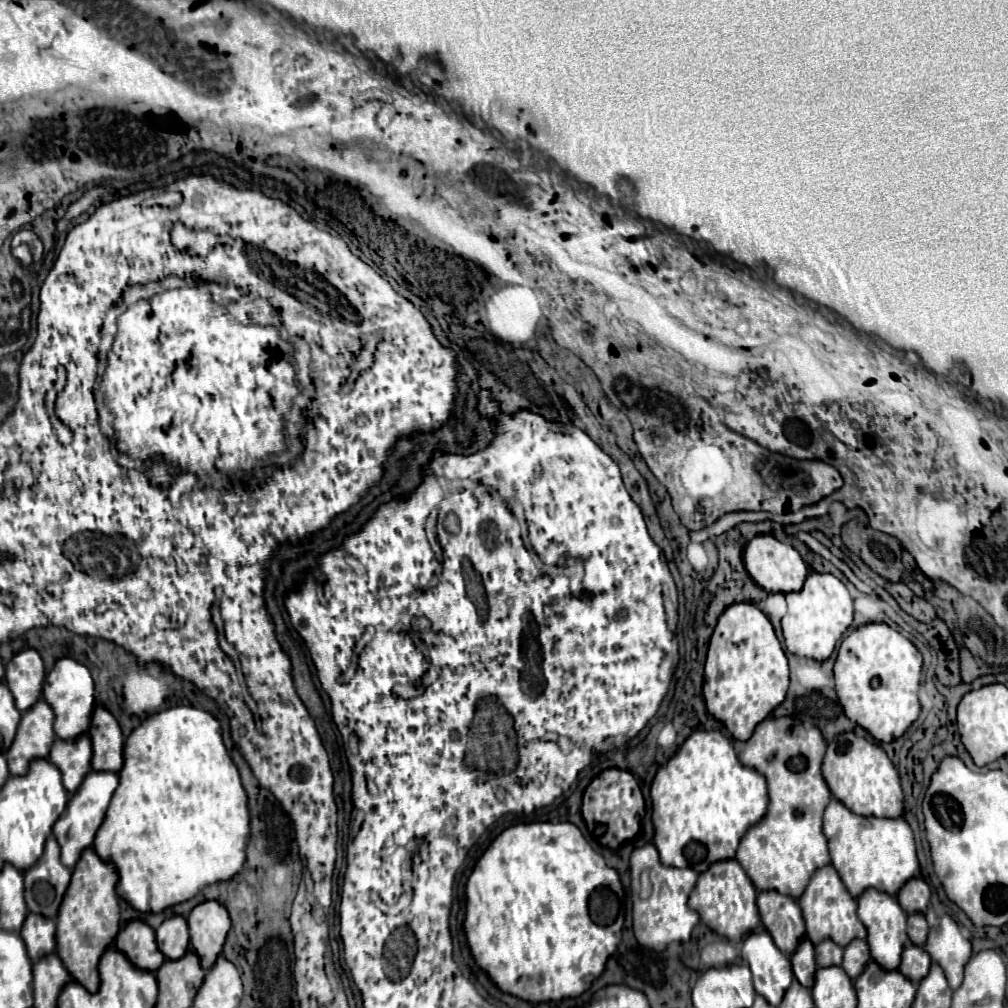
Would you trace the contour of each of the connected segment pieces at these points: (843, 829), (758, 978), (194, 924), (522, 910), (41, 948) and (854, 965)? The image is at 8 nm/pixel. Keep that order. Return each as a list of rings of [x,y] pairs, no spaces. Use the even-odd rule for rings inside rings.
[[[832,797],[824,811],[822,833],[828,841],[830,863],[836,867],[852,897],[858,897],[868,887],[874,887],[888,895],[896,895],[904,879],[912,879],[912,875],[918,875],[914,835],[902,817],[878,819],[854,815],[846,805]]]
[[[766,931],[750,933],[742,947],[742,959],[750,967],[756,993],[760,993],[774,1007],[780,1005],[794,973],[790,959],[772,943],[772,937]]]
[[[204,901],[190,911],[188,929],[190,945],[198,953],[202,967],[210,969],[222,953],[230,929],[228,911],[218,901]]]
[[[518,823],[508,829],[504,829],[492,843],[490,847],[480,855],[476,861],[468,881],[466,881],[466,913],[464,913],[464,935],[468,941],[468,947],[472,951],[474,961],[478,967],[494,981],[498,989],[504,993],[510,993],[514,997],[520,997],[530,1003],[542,1003],[542,1001],[560,1001],[566,997],[578,997],[582,995],[592,981],[604,971],[604,965],[608,957],[616,951],[622,935],[622,923],[624,923],[624,913],[622,913],[622,901],[624,901],[624,889],[620,883],[620,877],[614,869],[610,869],[604,861],[602,855],[598,855],[580,829],[572,823]],[[590,911],[598,911],[598,923],[594,921]]]
[[[28,913],[26,921],[20,929],[20,935],[26,943],[26,951],[32,961],[42,959],[44,955],[54,951],[54,947],[56,947],[54,933],[56,933],[54,919],[38,915],[38,913]]]
[[[854,939],[844,947],[842,969],[848,973],[850,979],[856,979],[868,961],[870,961],[870,951],[866,939]]]

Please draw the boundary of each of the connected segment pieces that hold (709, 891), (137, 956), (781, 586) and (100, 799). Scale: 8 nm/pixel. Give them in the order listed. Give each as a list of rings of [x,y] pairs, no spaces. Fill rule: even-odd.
[[[736,859],[712,863],[708,871],[700,873],[696,887],[688,897],[688,905],[698,915],[702,913],[704,925],[708,925],[712,931],[718,931],[718,935],[728,937],[730,941],[740,941],[746,933],[756,929],[760,923],[758,909],[756,909],[756,889]]]
[[[128,921],[118,931],[116,949],[122,951],[138,969],[156,971],[160,963],[164,963],[164,955],[160,953],[154,937],[154,929],[144,921]]]
[[[756,535],[752,541],[748,541],[744,549],[744,565],[750,577],[766,591],[772,593],[790,593],[790,591],[800,591],[804,585],[804,579],[808,575],[808,565],[802,561],[800,553],[786,543],[780,543],[772,535]]]
[[[90,771],[84,777],[84,783],[80,783],[80,787],[72,793],[72,797],[68,799],[68,805],[64,809],[64,813],[58,817],[58,821],[52,827],[52,833],[62,849],[62,863],[66,867],[74,867],[76,859],[80,859],[80,851],[84,851],[84,847],[90,847],[94,841],[94,835],[98,831],[98,827],[102,825],[106,807],[114,795],[118,787],[118,775],[112,771]]]

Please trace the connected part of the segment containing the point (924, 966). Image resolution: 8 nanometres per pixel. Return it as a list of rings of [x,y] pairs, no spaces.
[[[906,943],[904,945],[902,961],[900,961],[900,967],[898,967],[898,971],[902,975],[908,975],[908,979],[918,983],[920,979],[924,979],[924,975],[928,975],[930,965],[932,965],[932,959],[924,951],[924,947],[914,945],[914,943]]]

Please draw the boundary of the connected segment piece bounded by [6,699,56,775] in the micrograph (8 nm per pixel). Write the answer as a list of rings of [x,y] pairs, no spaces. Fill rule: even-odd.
[[[38,699],[28,711],[22,713],[16,739],[6,751],[10,775],[24,775],[28,763],[38,757],[46,757],[56,735],[54,735],[54,713],[44,699]]]

